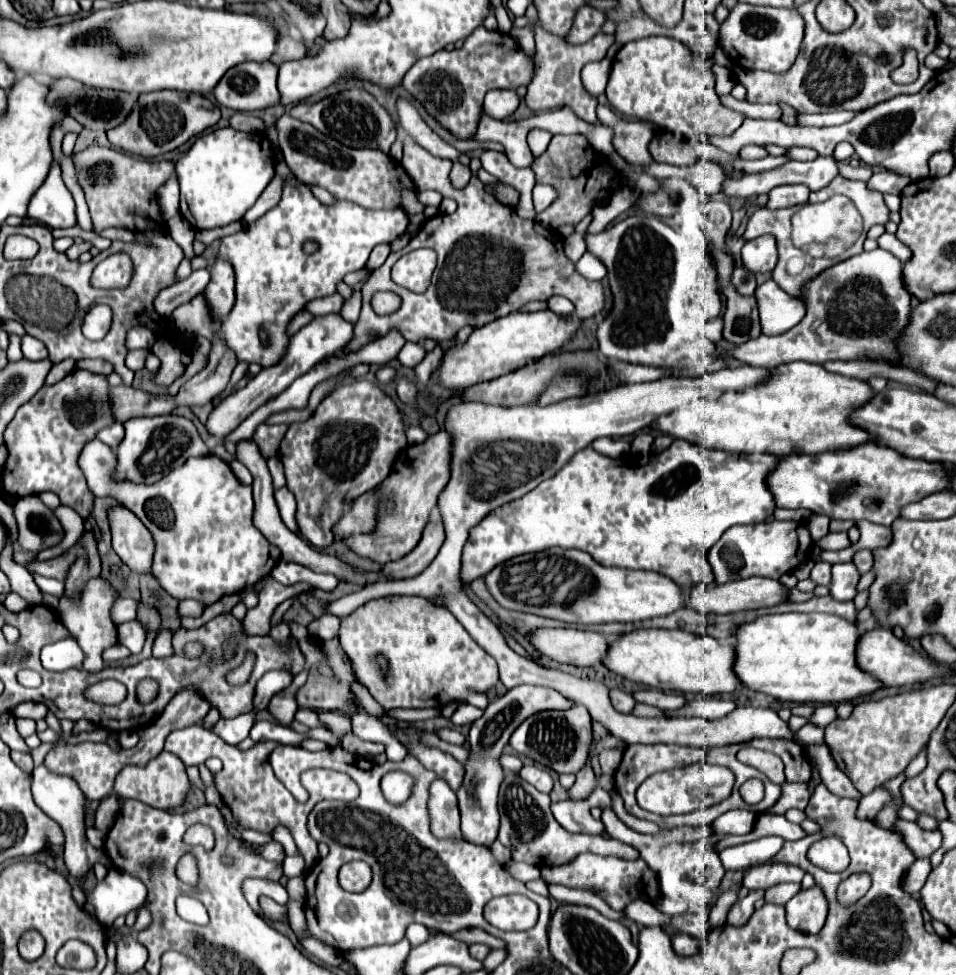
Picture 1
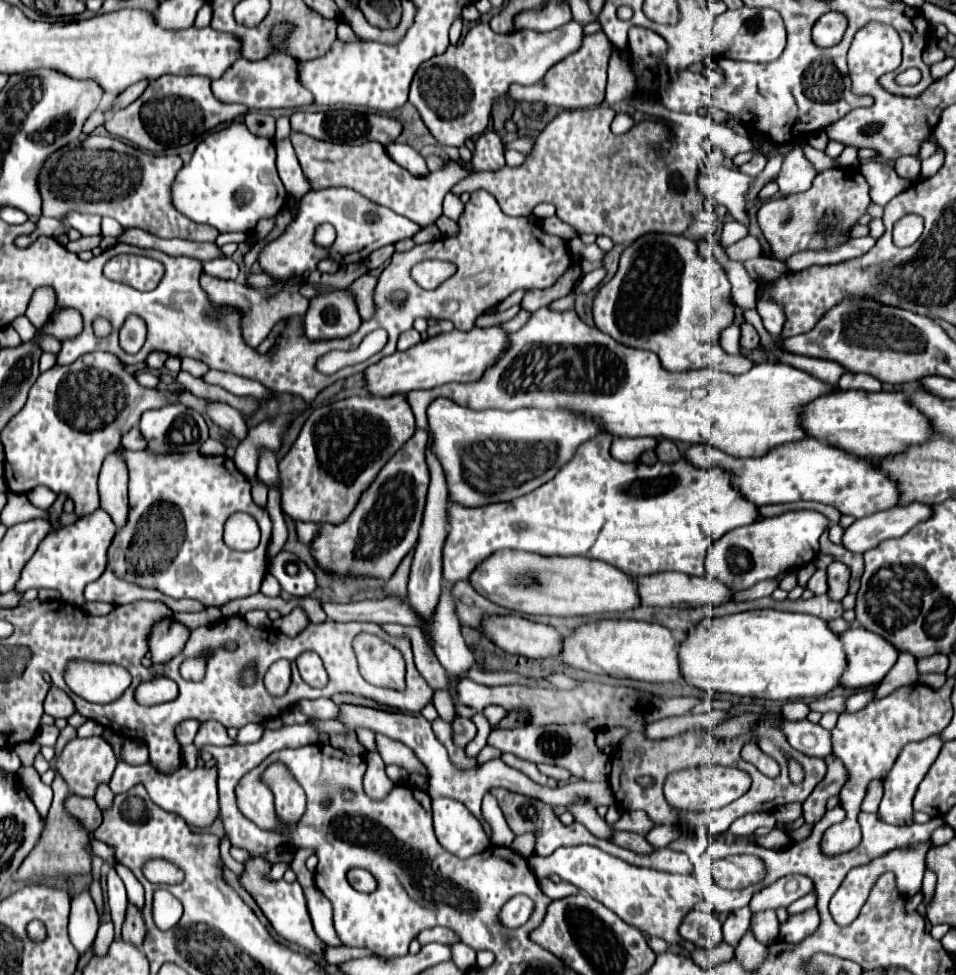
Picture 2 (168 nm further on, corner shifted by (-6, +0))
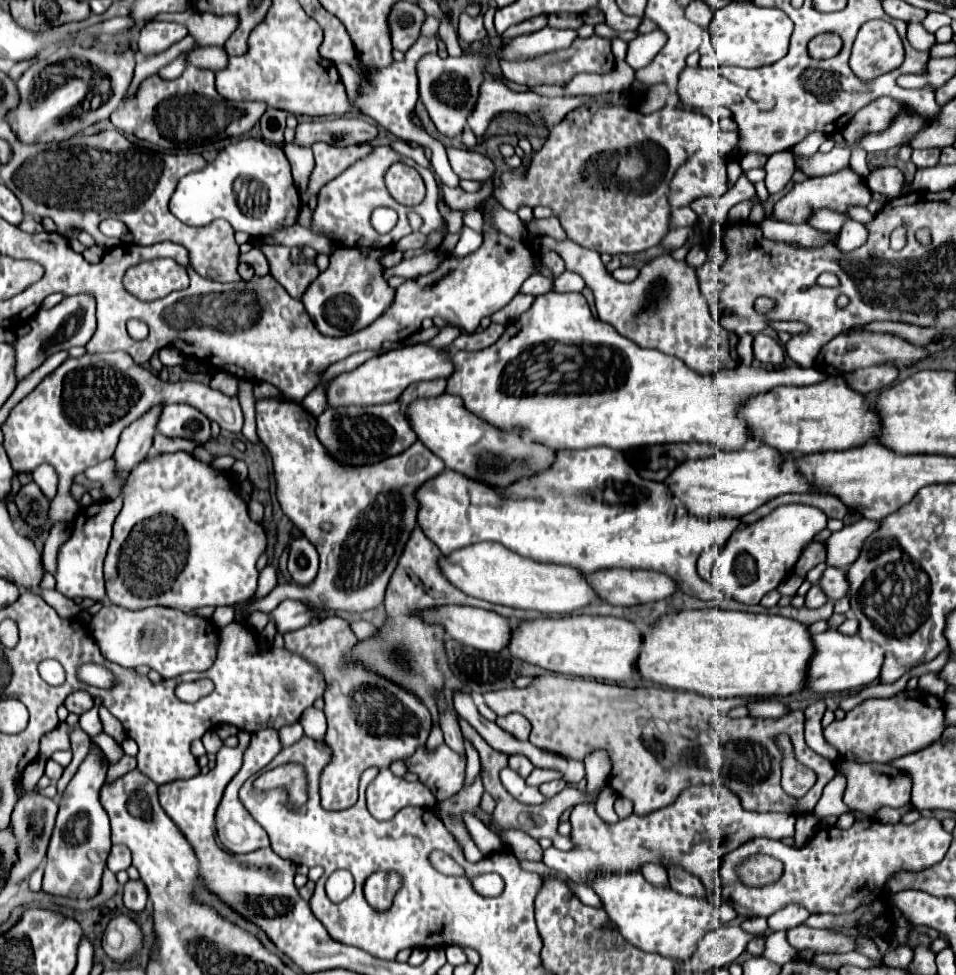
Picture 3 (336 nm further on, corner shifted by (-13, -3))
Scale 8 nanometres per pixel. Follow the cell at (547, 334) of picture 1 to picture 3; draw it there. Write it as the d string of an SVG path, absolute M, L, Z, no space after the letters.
M423 344L403 346L399 350L391 350L391 352L377 356L377 358L371 358L351 372L343 372L343 374L335 376L329 382L329 388L325 392L327 406L341 408L341 406L387 404L387 402L397 400L411 382L423 382L423 380L433 380L433 378L441 378L441 376L449 378L451 372L453 372L451 356L445 350L429 348Z

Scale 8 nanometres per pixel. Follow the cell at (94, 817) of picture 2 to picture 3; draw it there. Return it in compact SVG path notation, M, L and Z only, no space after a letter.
M91 742L87 758L81 762L77 774L71 778L59 800L57 824L49 842L45 874L43 874L43 892L51 896L65 898L93 898L101 888L101 876L105 862L111 850L111 830L109 818L99 802L99 790L107 776L107 760L103 758L101 748Z

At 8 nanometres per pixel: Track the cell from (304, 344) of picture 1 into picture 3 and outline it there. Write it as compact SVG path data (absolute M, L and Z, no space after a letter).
M335 248L325 272L305 290L301 302L323 336L347 336L377 320L393 302L395 288L383 278L381 258L393 248Z

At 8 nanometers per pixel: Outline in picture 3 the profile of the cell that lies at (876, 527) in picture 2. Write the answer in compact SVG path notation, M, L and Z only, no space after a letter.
M861 518L859 522L845 526L839 532L833 532L827 542L827 566L833 568L847 568L849 564L853 564L853 560L857 560L859 552L861 552L861 544L863 540L873 534L877 530L877 522Z

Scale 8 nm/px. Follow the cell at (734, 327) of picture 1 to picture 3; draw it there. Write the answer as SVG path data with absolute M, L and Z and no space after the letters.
M757 334L755 336L753 352L755 352L755 360L759 360L763 364L773 364L773 366L781 366L783 358L785 358L783 346L767 334Z

